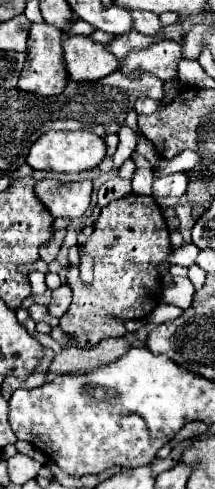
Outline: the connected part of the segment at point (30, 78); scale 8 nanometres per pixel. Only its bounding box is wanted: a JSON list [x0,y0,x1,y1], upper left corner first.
[18,24,68,98]

